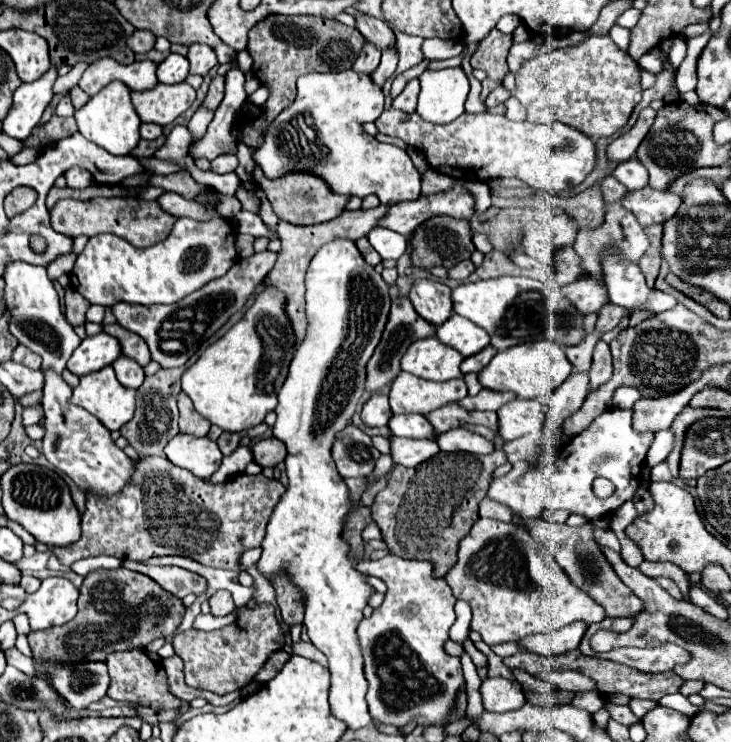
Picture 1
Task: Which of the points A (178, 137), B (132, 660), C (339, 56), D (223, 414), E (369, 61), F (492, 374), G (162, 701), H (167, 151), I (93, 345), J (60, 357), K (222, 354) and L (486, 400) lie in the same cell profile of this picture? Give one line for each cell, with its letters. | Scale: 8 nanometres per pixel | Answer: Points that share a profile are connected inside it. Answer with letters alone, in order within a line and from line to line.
A H
B G
C
D K
E
F
I
J
L

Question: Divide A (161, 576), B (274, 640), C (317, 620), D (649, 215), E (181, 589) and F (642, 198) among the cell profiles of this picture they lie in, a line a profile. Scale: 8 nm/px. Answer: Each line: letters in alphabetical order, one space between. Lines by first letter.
A E
B
C
D F

